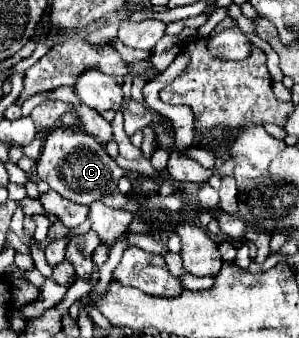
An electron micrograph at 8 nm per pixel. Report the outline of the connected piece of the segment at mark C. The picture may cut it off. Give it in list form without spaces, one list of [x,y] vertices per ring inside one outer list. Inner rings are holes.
[[[81,128],[51,130],[43,140],[41,156],[37,160],[39,180],[45,180],[51,190],[59,192],[61,196],[77,204],[91,204],[93,200],[101,200],[103,194],[117,188],[117,182],[123,174],[125,172],[105,152],[105,146]]]

